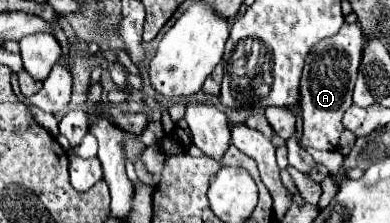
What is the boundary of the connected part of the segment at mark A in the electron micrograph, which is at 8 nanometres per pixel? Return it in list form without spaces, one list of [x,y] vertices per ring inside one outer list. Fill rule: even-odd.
[[[343,24],[335,36],[319,40],[305,58],[301,78],[303,108],[303,144],[315,150],[335,150],[343,132],[343,114],[349,110],[353,86],[357,80],[365,36],[357,24]]]

